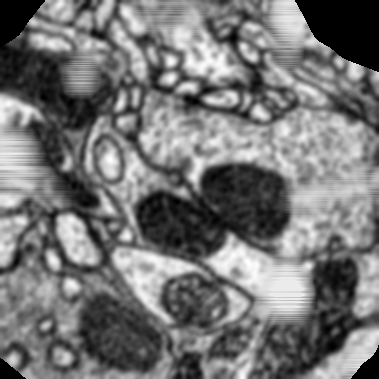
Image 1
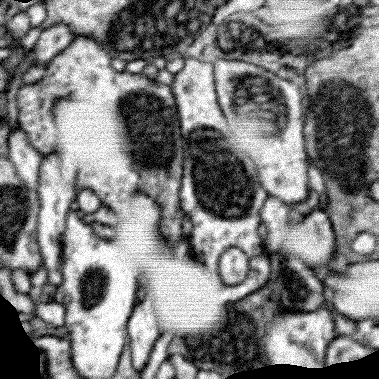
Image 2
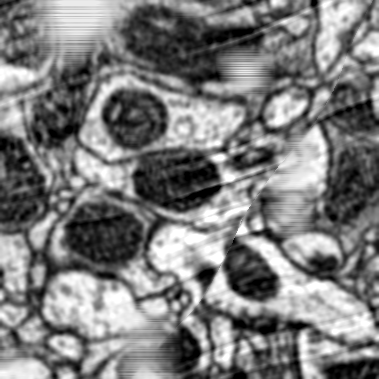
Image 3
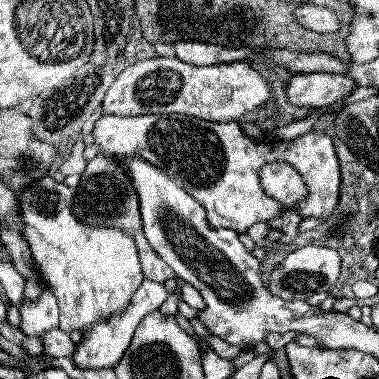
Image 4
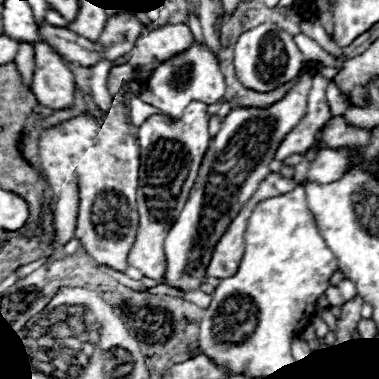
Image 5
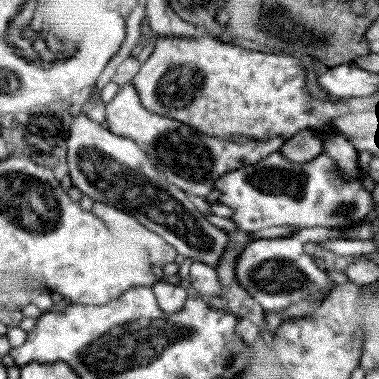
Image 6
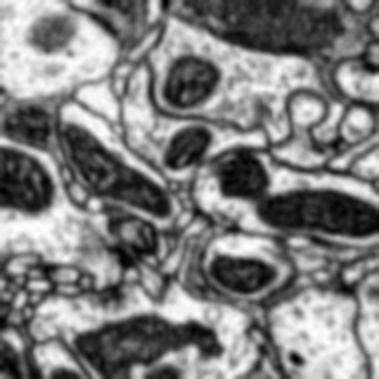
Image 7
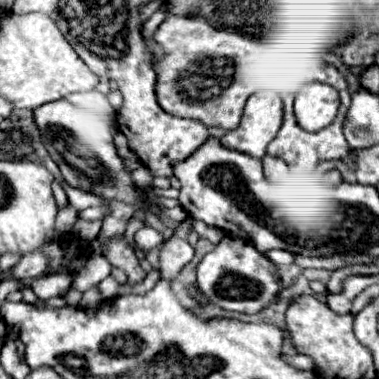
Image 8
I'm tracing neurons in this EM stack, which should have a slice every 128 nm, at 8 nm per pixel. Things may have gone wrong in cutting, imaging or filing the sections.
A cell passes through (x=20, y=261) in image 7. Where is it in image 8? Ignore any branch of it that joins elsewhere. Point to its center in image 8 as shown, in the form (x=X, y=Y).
(x=33, y=266)

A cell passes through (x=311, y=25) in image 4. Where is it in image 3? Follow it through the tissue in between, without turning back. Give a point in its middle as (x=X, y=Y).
(x=298, y=25)

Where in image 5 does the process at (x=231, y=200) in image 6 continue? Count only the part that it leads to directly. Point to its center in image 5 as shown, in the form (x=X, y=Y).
(x=193, y=75)

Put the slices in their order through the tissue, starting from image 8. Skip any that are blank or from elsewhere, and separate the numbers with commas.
8, 7, 6, 5, 4, 3, 2, 1

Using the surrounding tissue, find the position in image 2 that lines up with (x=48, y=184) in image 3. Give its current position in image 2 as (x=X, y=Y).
(x=172, y=53)

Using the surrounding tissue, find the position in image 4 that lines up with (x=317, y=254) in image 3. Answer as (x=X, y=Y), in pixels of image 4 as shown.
(x=311, y=274)

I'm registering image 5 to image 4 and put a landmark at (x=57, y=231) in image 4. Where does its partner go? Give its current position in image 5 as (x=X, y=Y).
(x=266, y=294)

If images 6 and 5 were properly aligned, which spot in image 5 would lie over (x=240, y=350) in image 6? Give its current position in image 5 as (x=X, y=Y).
(x=352, y=82)

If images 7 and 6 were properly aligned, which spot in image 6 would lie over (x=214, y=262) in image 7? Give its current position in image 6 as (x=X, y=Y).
(x=227, y=267)

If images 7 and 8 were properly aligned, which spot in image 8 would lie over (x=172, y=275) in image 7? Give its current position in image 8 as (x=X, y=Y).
(x=170, y=282)

